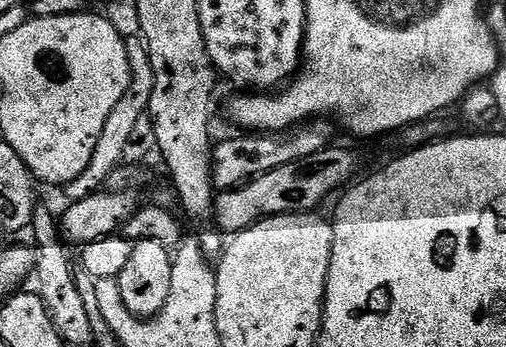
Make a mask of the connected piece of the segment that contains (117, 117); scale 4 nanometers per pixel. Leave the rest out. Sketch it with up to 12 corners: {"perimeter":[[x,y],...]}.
{"perimeter":[[142,37],[126,39],[131,83],[93,148],[65,188],[68,203],[110,183],[142,113],[153,64]]}

